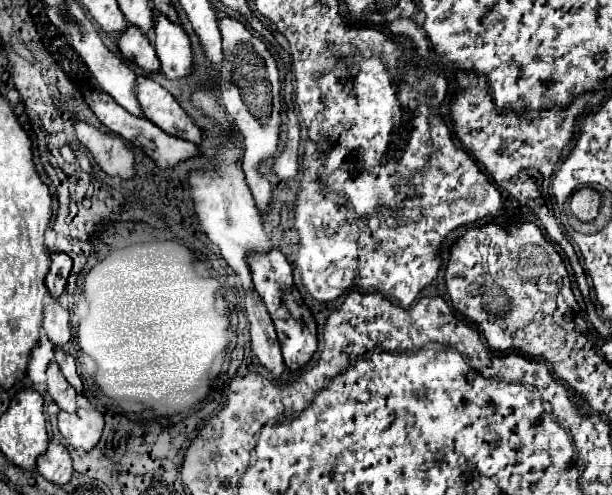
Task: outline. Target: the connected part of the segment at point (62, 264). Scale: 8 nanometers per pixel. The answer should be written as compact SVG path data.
M50 254L52 264L50 264L50 272L46 276L46 288L50 292L50 296L54 300L58 300L62 296L62 292L66 290L66 278L70 274L72 268L72 260L66 254Z

